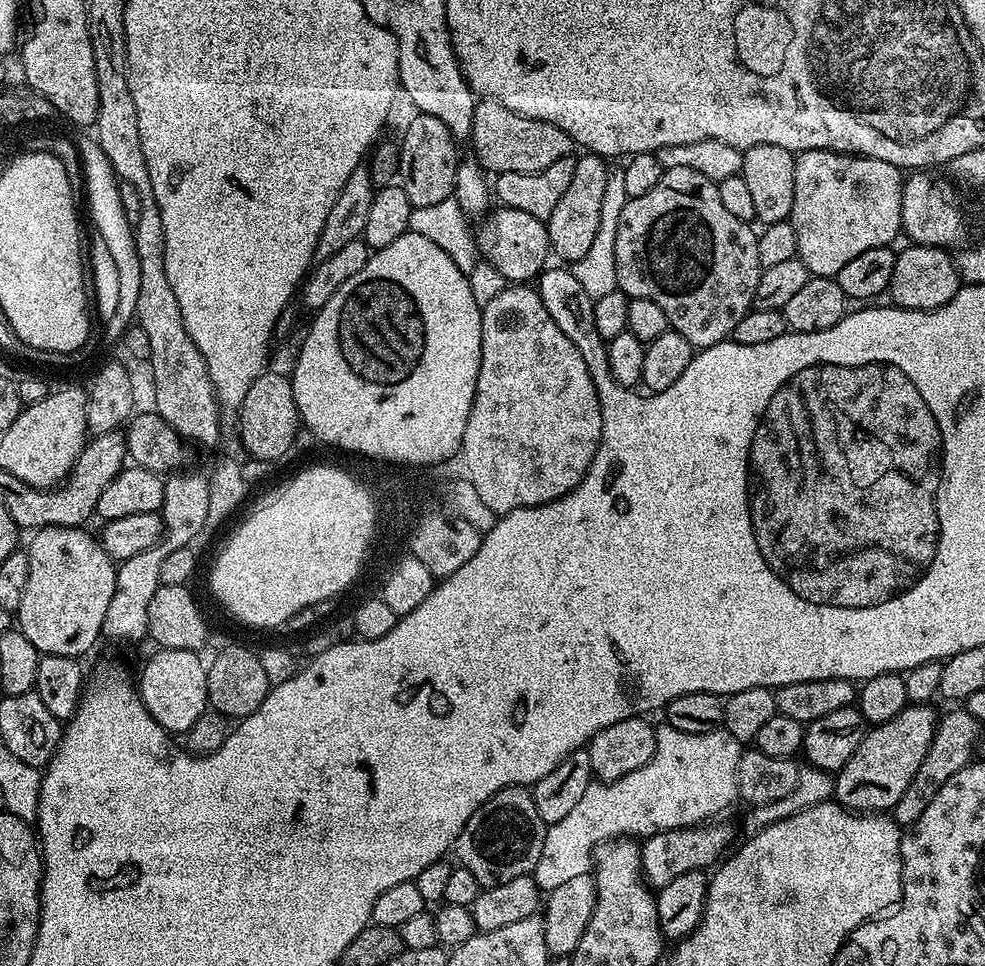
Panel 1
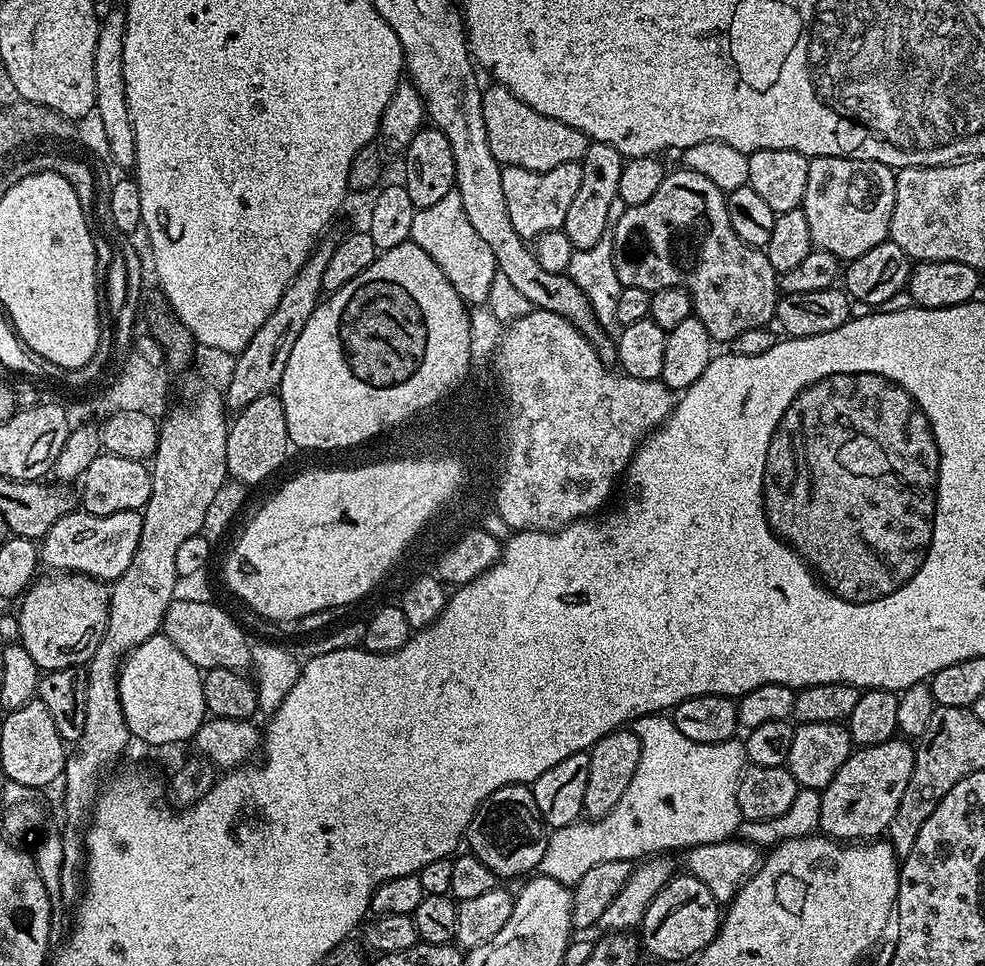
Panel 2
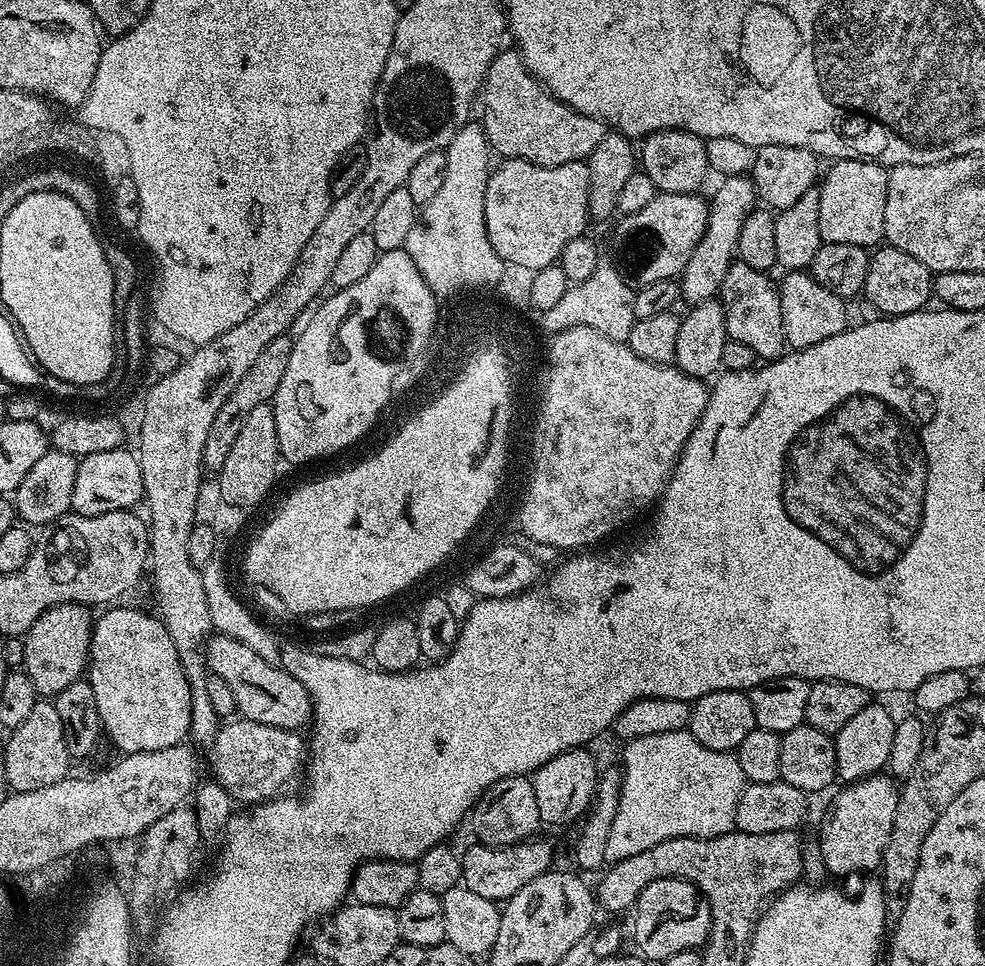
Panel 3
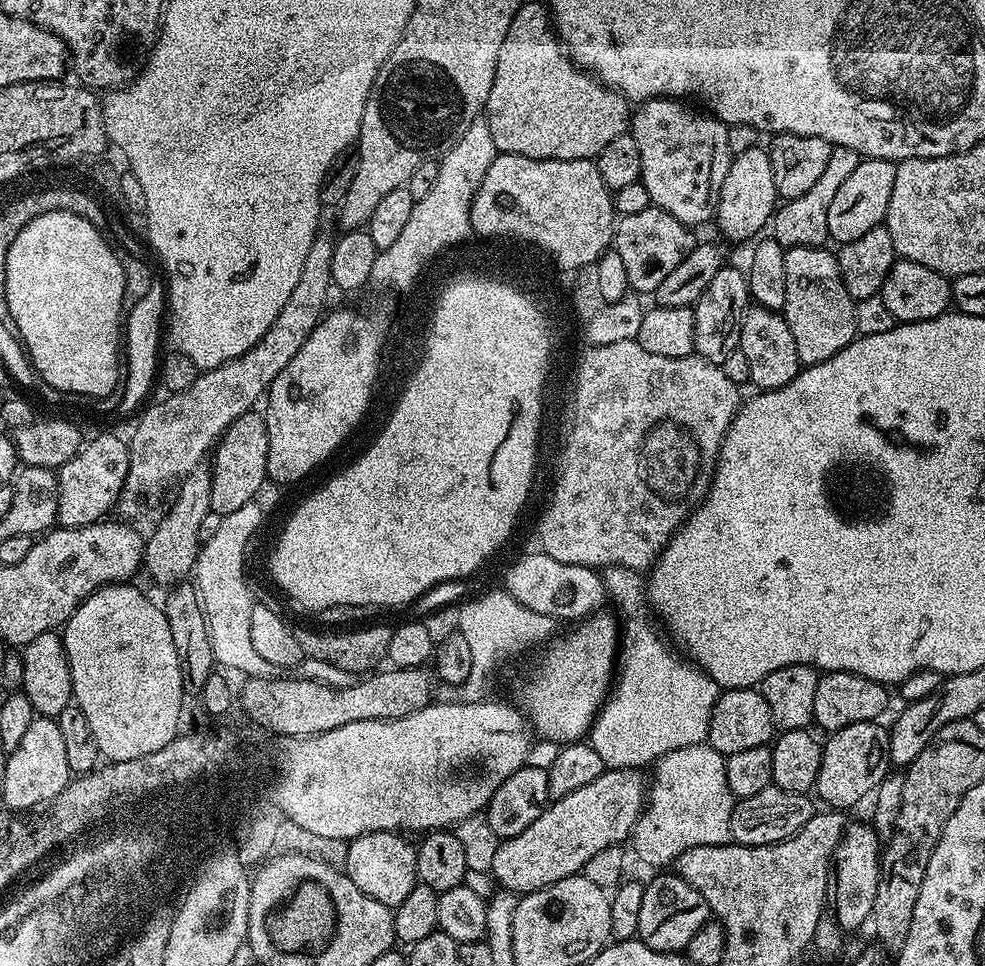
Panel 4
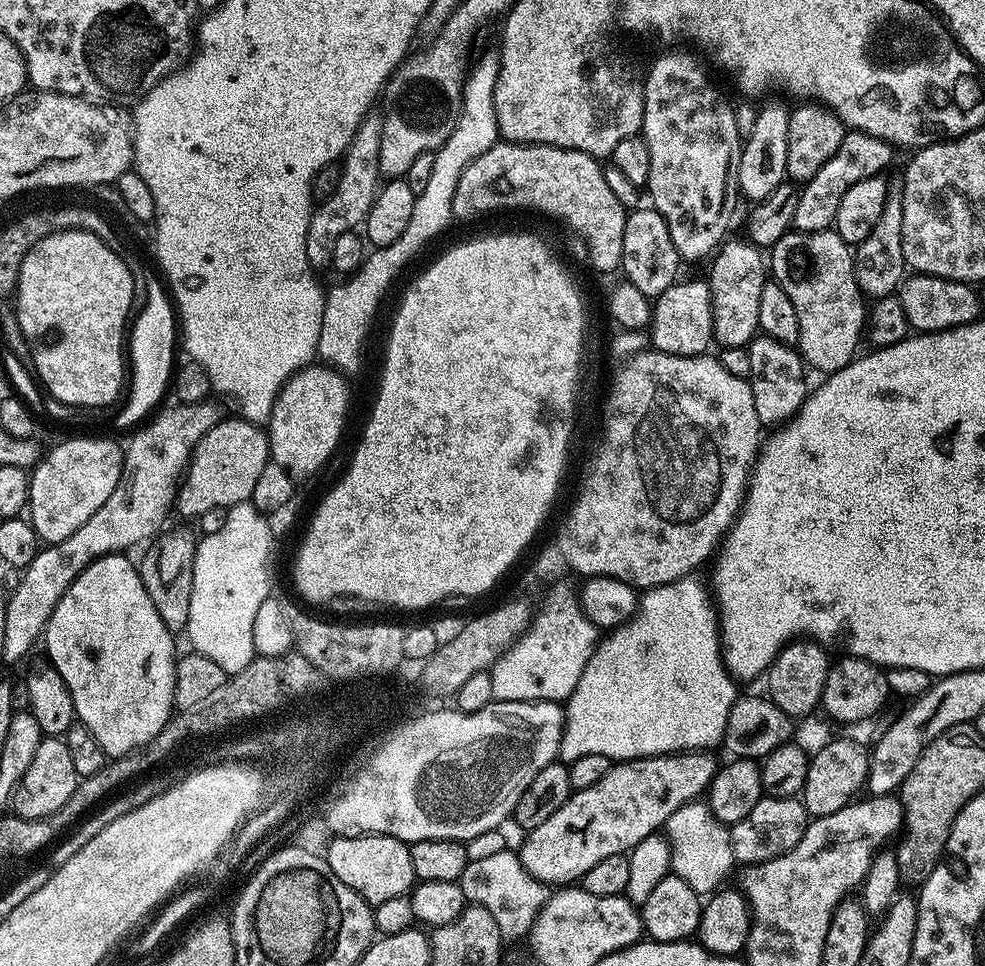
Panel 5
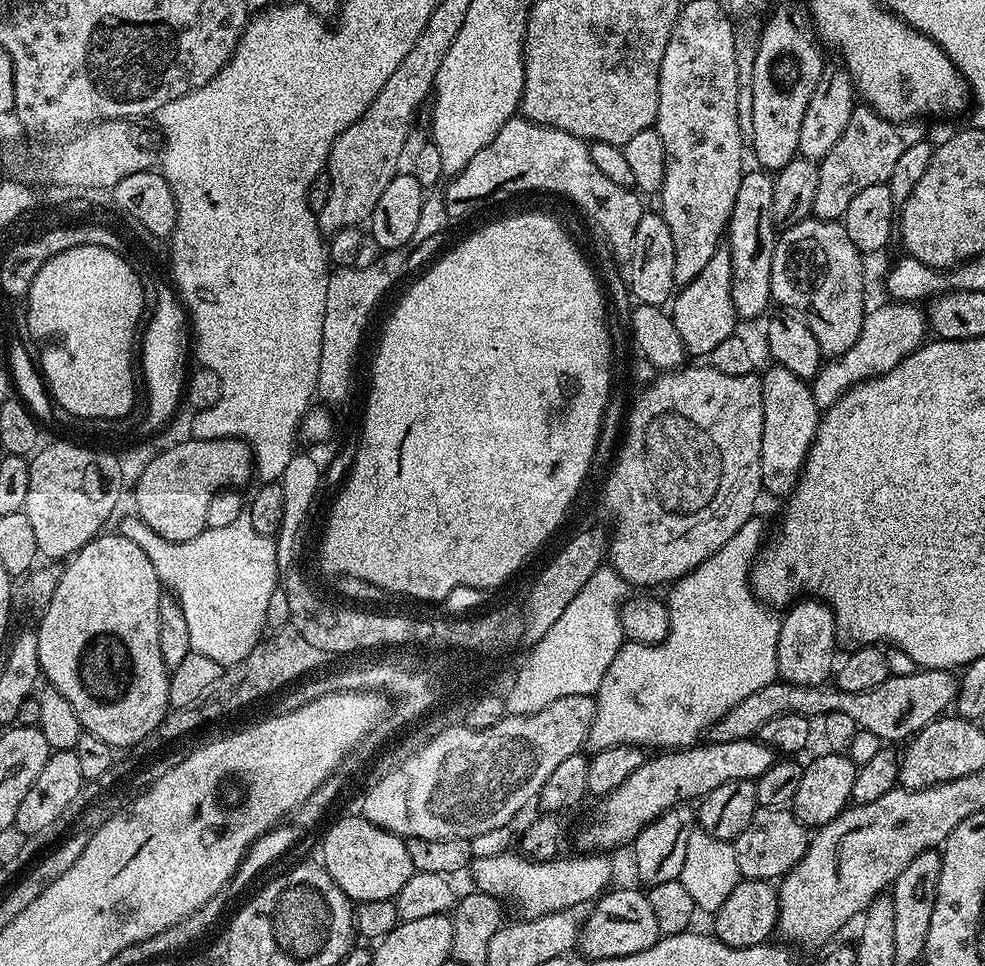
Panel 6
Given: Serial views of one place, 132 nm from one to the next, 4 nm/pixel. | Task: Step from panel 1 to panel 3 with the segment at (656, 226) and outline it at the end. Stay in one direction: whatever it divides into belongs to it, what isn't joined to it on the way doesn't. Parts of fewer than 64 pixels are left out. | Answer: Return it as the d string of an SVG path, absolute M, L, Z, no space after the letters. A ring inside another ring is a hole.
M695 192L686 194L659 193L650 206L638 210L638 214L630 214L623 217L616 228L616 256L618 259L619 272L632 286L658 282L658 278L667 280L679 277L683 272L690 254L700 246L700 240L708 225L708 210L710 207L707 199ZM734 262L726 274L718 293L720 305L724 307L724 318L729 340L746 342L750 350L761 361L777 360L785 355L786 341L782 330L782 310L780 309L780 290L768 272L754 270L754 266L746 266Z

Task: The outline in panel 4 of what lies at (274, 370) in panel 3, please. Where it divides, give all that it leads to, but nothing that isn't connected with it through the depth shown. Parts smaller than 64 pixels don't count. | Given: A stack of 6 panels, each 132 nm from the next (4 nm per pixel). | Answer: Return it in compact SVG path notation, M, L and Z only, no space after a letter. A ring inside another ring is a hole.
M201 464L186 475L177 487L178 494L174 500L174 504L169 508L166 516L155 528L152 536L148 536L144 547L144 568L145 571L165 588L175 586L185 581L191 572L195 569L196 559L199 556L199 550L202 546L200 538L202 521L207 514L212 511L211 503L211 487L213 485L212 471L204 464Z

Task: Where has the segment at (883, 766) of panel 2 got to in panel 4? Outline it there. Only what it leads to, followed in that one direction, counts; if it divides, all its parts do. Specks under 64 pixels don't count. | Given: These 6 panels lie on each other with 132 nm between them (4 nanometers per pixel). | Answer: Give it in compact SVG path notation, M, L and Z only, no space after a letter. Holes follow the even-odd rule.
M849 823L840 836L830 869L830 908L834 919L845 933L869 923L874 910L874 898L878 898L878 874L880 873L881 841L876 839L876 829L871 823Z

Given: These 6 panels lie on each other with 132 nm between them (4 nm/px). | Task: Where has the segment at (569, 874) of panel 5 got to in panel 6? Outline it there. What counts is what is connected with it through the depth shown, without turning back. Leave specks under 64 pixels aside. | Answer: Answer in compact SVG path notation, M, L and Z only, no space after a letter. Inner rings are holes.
M759 738L739 740L738 742L718 742L717 744L704 742L699 746L664 750L653 756L656 757L653 760L652 757L645 759L644 764L638 766L638 770L634 770L634 774L630 774L630 778L626 778L626 782L622 782L616 790L597 803L600 804L596 808L597 816L589 822L588 829L580 836L581 842L586 846L585 849L608 850L604 848L620 848L623 844L624 847L631 845L636 835L650 822L654 822L663 812L692 802L688 800L699 801L708 796L710 790L718 790L718 786L722 786L726 782L755 781L762 774L766 774L766 770L770 770L770 766L774 763L773 749L762 743Z

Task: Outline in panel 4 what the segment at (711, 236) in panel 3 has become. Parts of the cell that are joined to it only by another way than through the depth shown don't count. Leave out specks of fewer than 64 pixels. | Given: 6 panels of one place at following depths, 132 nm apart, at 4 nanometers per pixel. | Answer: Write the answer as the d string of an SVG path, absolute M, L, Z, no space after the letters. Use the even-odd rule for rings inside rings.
M755 146L735 153L732 165L726 174L726 182L722 182L722 194L718 198L714 224L720 227L720 232L728 240L748 240L751 236L759 237L760 231L769 227L770 221L778 207L778 197L774 186L774 170L770 170L768 148Z

